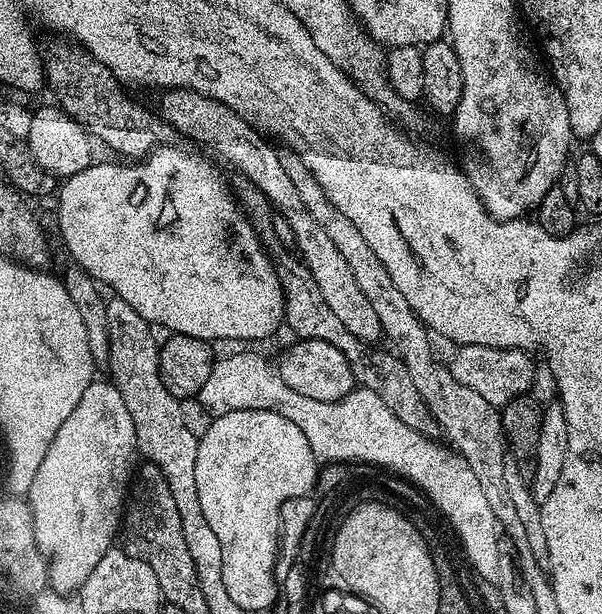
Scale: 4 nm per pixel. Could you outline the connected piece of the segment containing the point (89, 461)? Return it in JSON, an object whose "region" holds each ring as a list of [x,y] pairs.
{"region":[[[95,379],[87,391],[83,391],[83,399],[75,403],[75,411],[71,411],[63,427],[59,427],[59,435],[51,439],[51,447],[47,447],[47,455],[43,463],[39,463],[39,471],[35,471],[35,479],[27,494],[35,543],[49,562],[49,585],[54,593],[76,594],[87,575],[95,571],[99,559],[114,548],[129,486],[139,461],[135,423],[131,423],[127,403],[123,403],[123,395],[114,387],[112,380],[104,380]]]}

